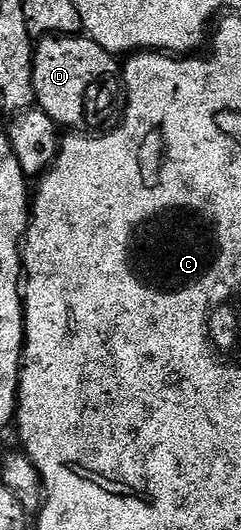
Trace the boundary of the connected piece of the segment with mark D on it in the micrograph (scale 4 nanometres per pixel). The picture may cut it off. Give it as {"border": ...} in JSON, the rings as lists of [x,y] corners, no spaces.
{"border":[[[85,35],[43,37],[34,46],[34,100],[37,108],[54,120],[55,125],[66,131],[78,131],[85,123],[90,131],[102,131],[113,126],[120,117],[124,86],[120,76],[120,61],[113,53],[100,47]]]}

